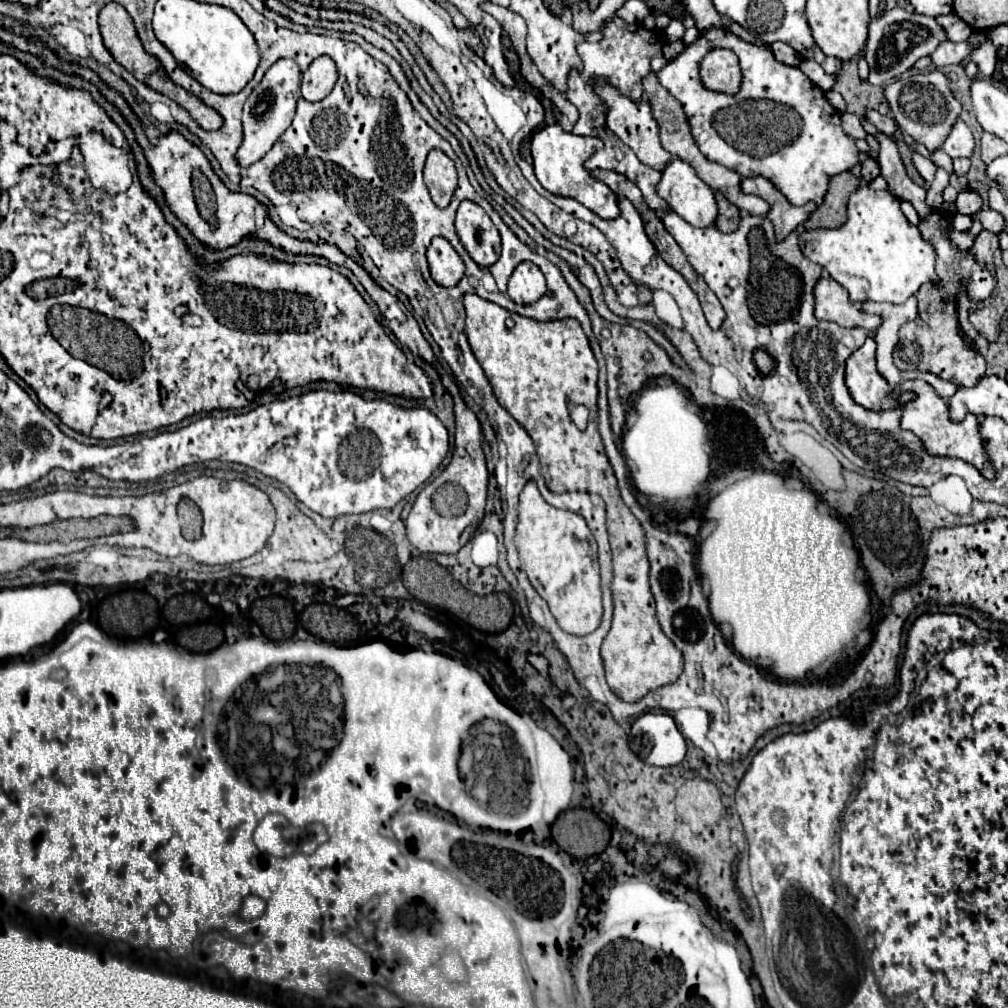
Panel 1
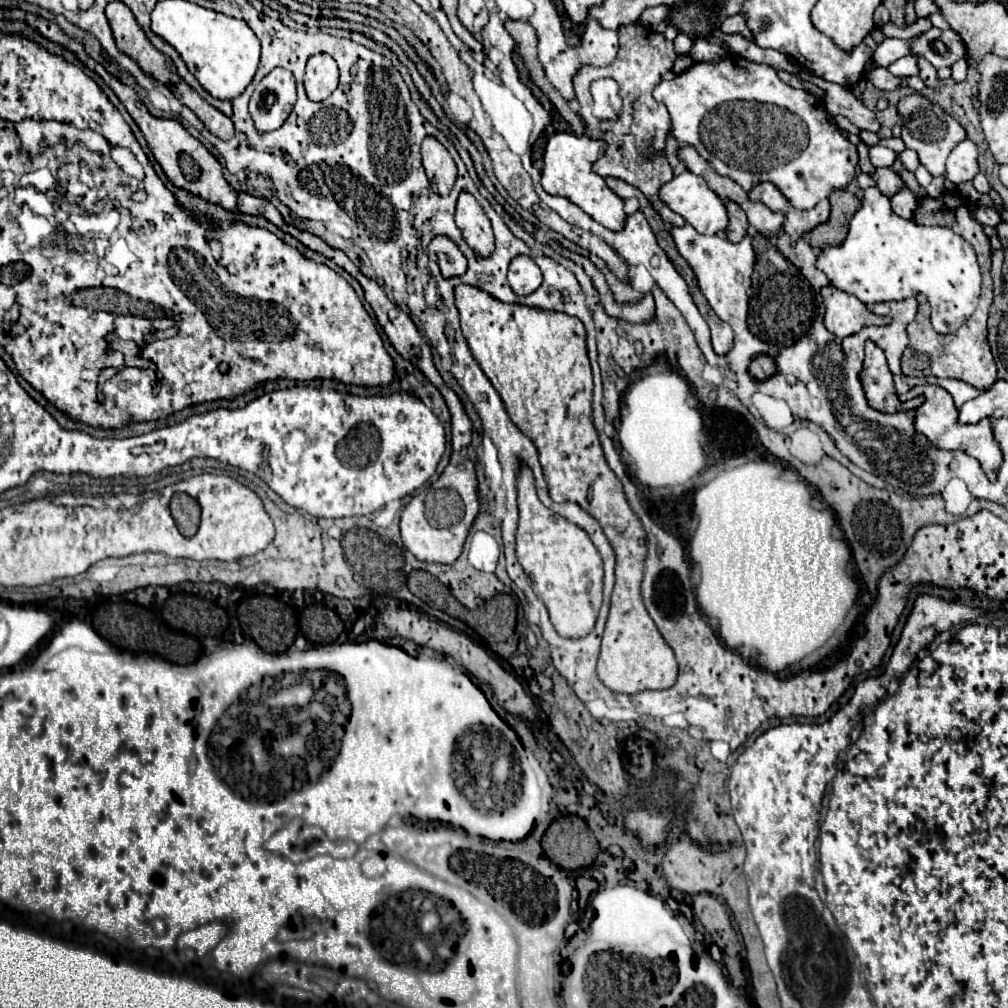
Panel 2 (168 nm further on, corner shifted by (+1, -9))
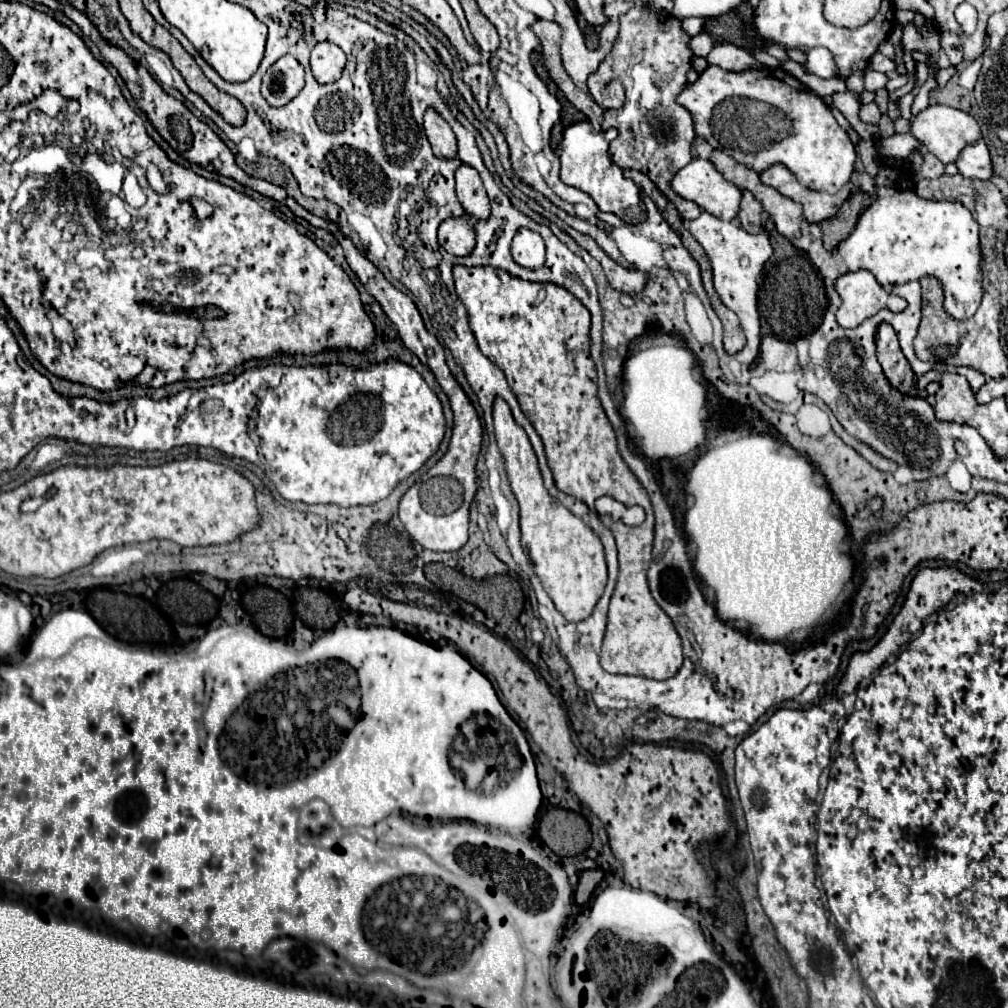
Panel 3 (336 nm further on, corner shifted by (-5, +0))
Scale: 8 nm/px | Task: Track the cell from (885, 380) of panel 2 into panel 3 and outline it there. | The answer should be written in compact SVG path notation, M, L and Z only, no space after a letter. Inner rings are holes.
M881 324L877 328L875 342L877 342L877 360L883 368L883 374L889 380L889 384L895 390L899 390L901 394L915 396L917 394L915 374L899 348L899 340L895 336L895 330L889 324Z

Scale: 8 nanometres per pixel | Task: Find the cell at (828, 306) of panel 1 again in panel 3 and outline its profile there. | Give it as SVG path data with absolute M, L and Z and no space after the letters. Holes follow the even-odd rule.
M859 270L859 272L855 272L855 274L847 272L847 274L839 276L839 278L835 280L835 290L837 290L837 294L839 294L841 300L843 300L843 304L841 304L839 310L837 310L837 322L839 322L839 326L843 326L843 328L857 328L863 320L867 320L869 316L877 314L881 308L889 308L891 312L903 312L905 306L907 306L907 302L905 302L903 298L885 292L885 290L877 284L875 276L873 276L871 272L867 272L867 270Z

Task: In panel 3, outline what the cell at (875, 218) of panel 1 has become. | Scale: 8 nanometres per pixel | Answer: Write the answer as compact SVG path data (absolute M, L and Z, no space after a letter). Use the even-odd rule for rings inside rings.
M879 188L875 202L859 216L857 228L849 238L839 242L839 256L847 264L849 272L869 270L881 286L895 286L919 280L923 276L933 276L943 286L943 308L953 320L971 318L983 300L983 254L979 244L979 224L973 220L971 212L957 202L931 202L919 198L913 190L901 192L897 188Z

